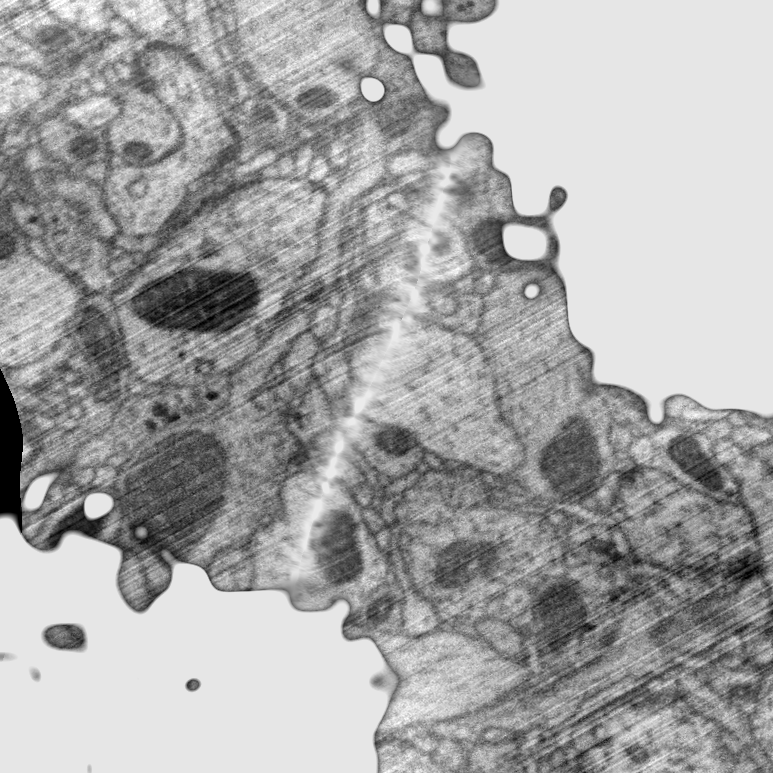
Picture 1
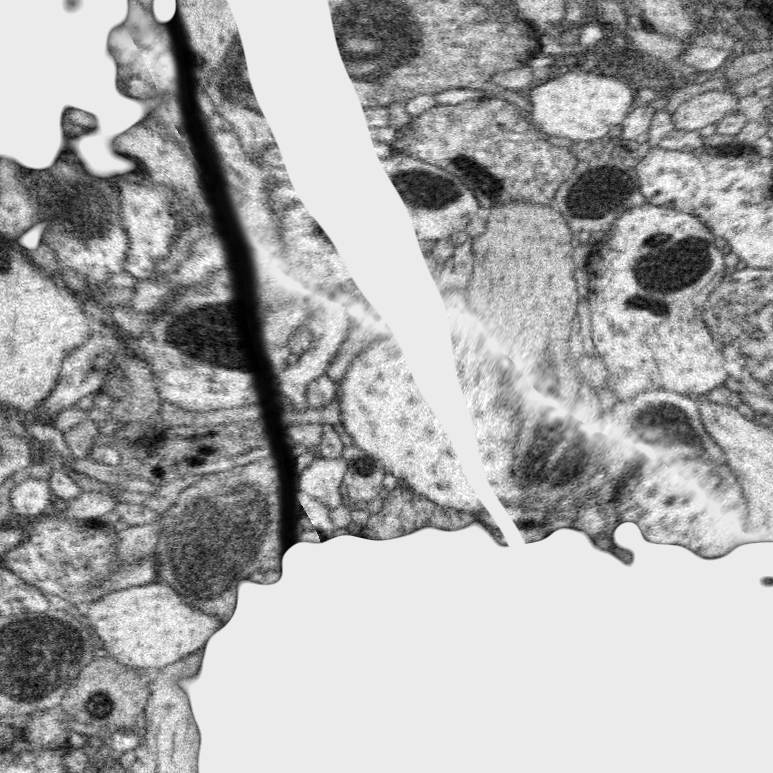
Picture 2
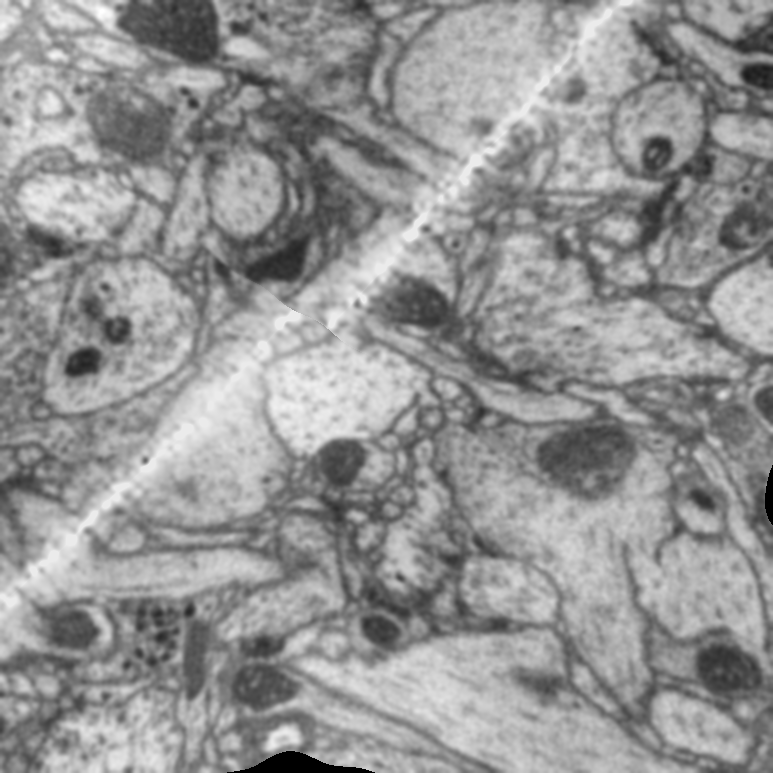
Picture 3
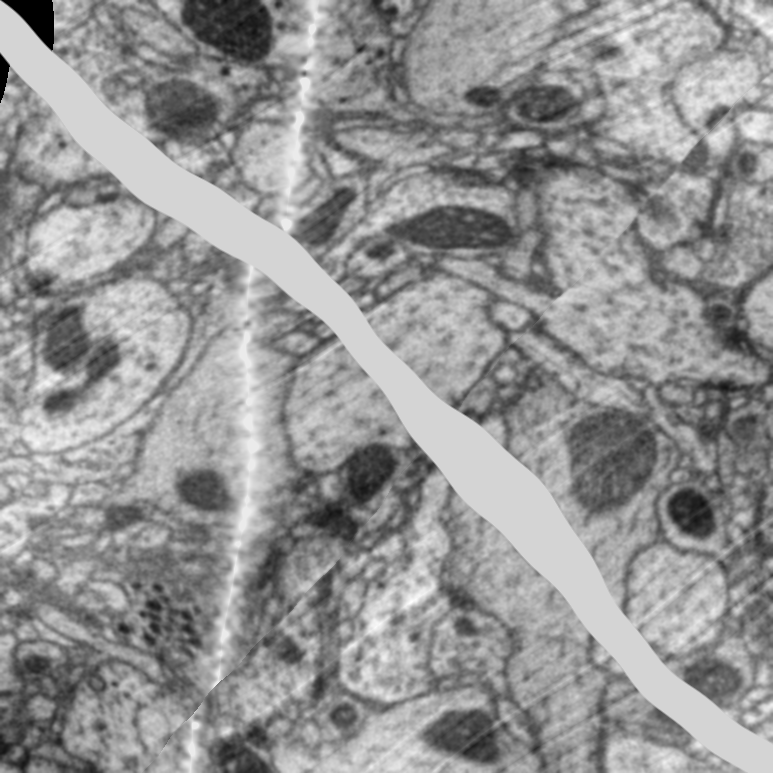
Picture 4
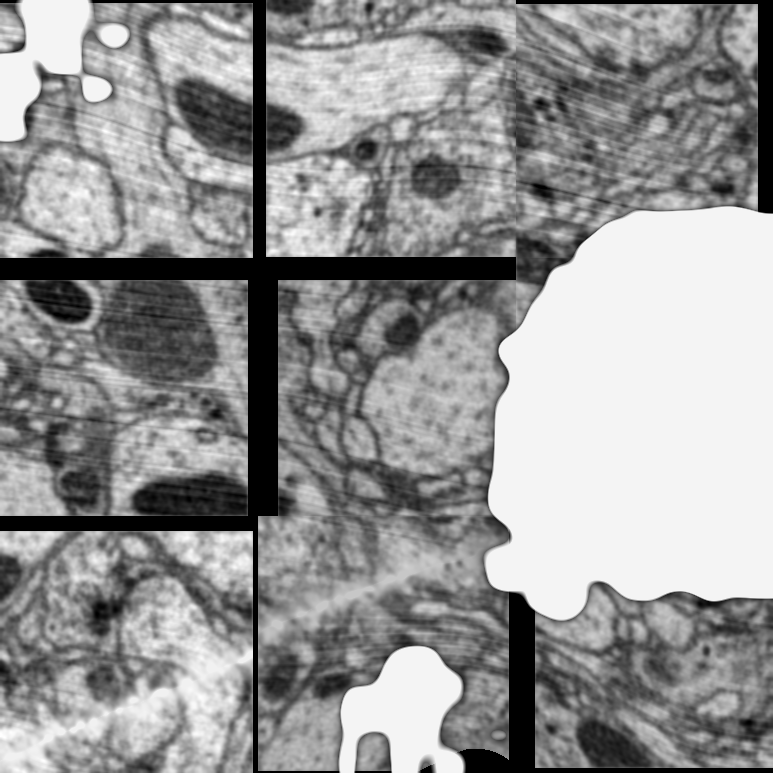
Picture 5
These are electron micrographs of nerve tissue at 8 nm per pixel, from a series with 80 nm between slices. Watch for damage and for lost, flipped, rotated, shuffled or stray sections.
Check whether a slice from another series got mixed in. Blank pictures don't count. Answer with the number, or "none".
none

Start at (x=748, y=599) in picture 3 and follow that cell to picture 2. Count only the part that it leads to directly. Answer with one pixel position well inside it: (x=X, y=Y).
(x=149, y=627)

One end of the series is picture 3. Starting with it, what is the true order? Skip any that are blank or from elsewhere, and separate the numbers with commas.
3, 4, 5, 1, 2

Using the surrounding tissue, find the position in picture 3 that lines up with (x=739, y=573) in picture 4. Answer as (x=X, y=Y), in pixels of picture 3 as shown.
(x=763, y=568)

